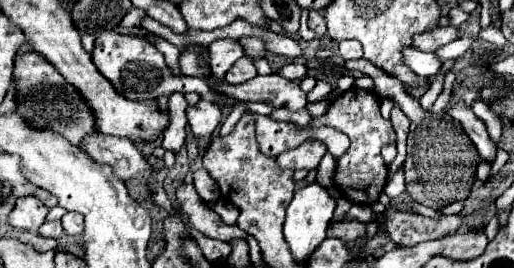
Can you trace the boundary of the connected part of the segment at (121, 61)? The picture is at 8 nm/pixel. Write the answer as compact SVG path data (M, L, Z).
M105 30L97 36L95 40L95 48L91 52L93 64L97 66L97 70L107 76L107 80L115 86L117 92L121 92L121 96L129 98L129 100L155 100L157 96L169 96L171 92L197 92L201 94L201 98L209 100L209 102L227 102L231 108L235 108L239 102L235 98L229 98L225 94L219 94L215 90L211 90L205 80L195 78L195 76L173 76L171 70L167 68L163 54L145 38L139 36L125 36L125 34L117 34L113 30Z

